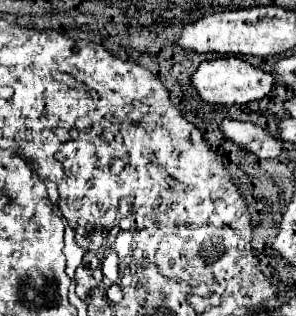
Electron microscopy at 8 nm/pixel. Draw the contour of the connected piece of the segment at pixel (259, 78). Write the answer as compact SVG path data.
M230 56L230 58L218 58L218 60L204 60L198 66L198 70L190 76L190 82L204 102L232 106L232 104L246 104L246 102L264 98L270 92L274 78L270 72L258 70L252 64L244 62L242 58Z

